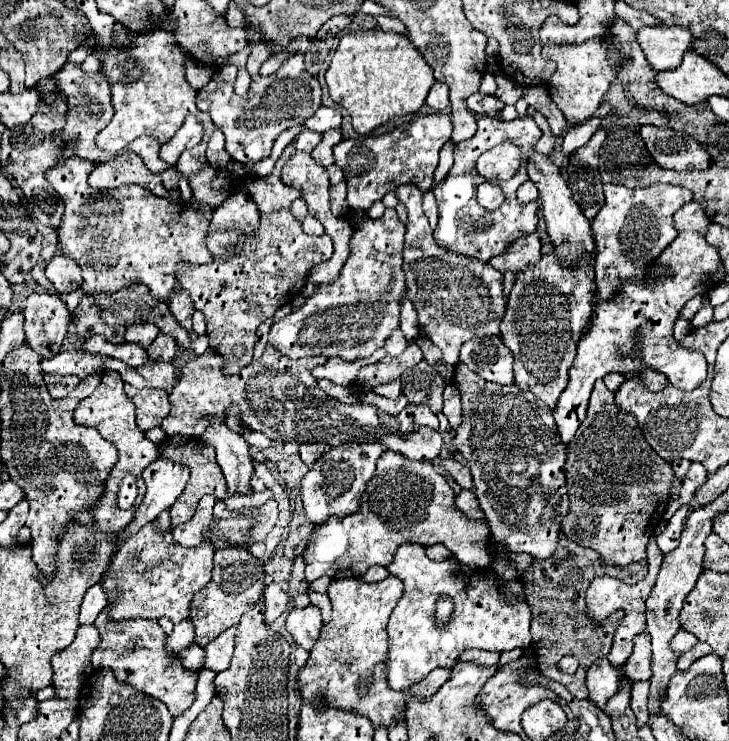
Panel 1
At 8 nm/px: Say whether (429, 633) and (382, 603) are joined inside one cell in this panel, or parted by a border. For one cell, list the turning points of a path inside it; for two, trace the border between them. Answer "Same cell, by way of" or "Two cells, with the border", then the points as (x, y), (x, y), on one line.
Two cells, with the border (389, 575), (396, 576), (396, 578), (399, 578), (404, 583), (404, 595), (400, 598), (400, 602), (396, 604), (388, 620), (388, 654)

